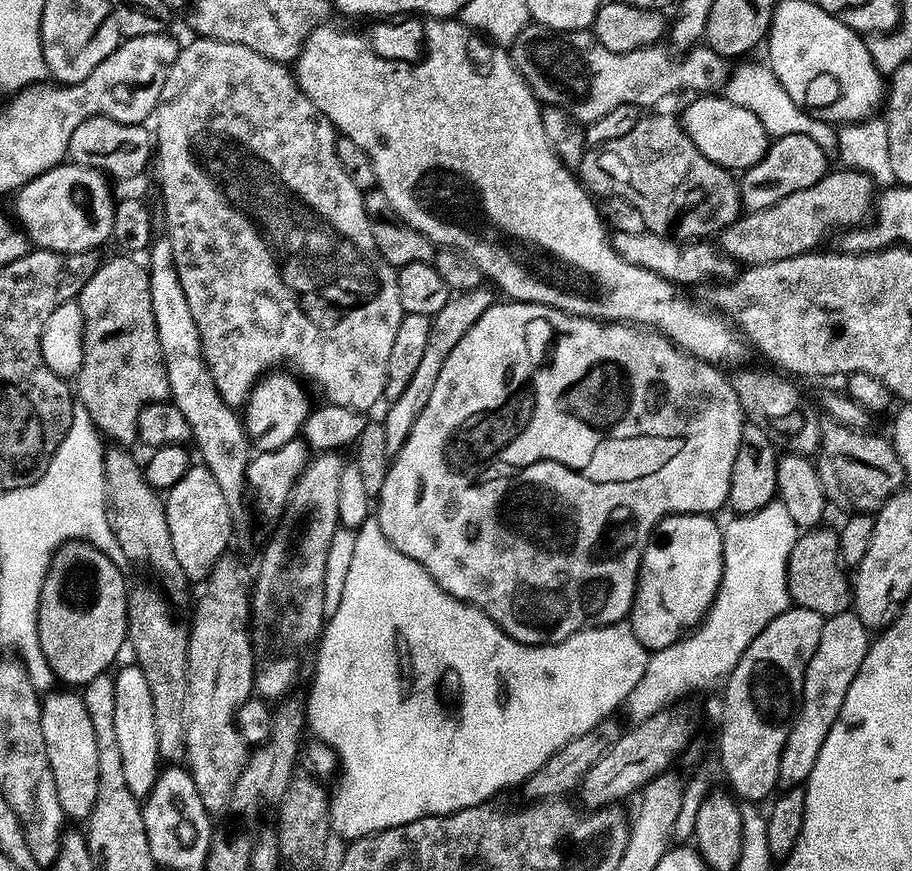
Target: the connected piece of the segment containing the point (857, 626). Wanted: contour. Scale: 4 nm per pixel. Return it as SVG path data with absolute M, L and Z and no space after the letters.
M849 610L825 619L822 638L818 638L818 650L814 650L814 658L810 658L806 666L800 710L792 722L790 738L786 738L786 746L778 762L780 784L784 788L807 785L810 770L814 770L814 762L818 762L818 750L822 750L822 742L826 742L830 726L834 726L834 722L838 722L838 714L842 714L846 690L850 690L850 682L854 682L866 658L869 643L870 629L856 617L855 611Z

